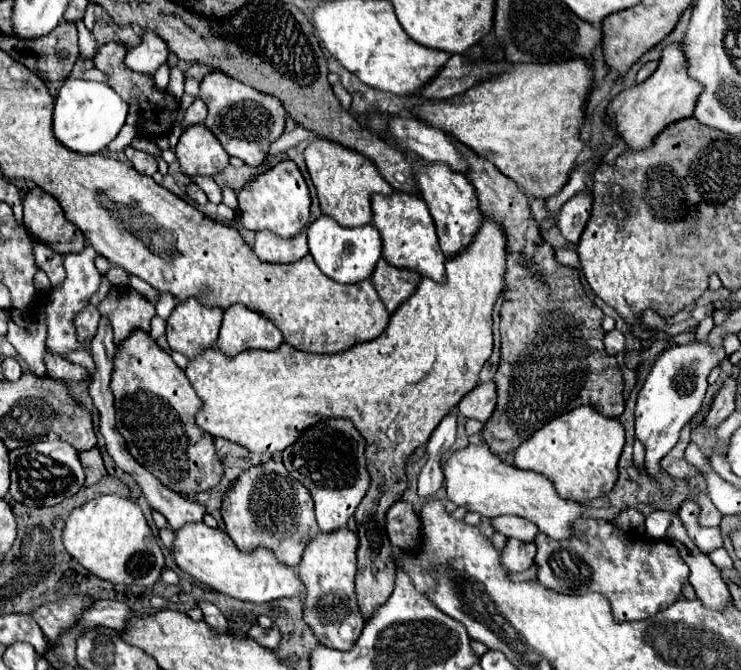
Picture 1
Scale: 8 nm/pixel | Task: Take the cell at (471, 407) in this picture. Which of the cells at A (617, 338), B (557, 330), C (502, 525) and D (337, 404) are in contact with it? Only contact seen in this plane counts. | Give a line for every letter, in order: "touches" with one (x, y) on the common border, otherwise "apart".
A: apart
B: touches (495, 403)
C: apart
D: touches (466, 394)

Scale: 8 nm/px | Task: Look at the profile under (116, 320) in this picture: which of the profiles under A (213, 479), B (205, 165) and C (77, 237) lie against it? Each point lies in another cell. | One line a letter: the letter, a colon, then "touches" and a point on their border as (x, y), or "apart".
A: touches (132, 334)
B: apart
C: apart

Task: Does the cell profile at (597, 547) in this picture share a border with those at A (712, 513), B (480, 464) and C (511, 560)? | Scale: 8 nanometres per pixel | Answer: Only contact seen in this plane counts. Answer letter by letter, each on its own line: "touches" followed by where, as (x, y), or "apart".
A: apart
B: touches (553, 537)
C: touches (535, 551)

